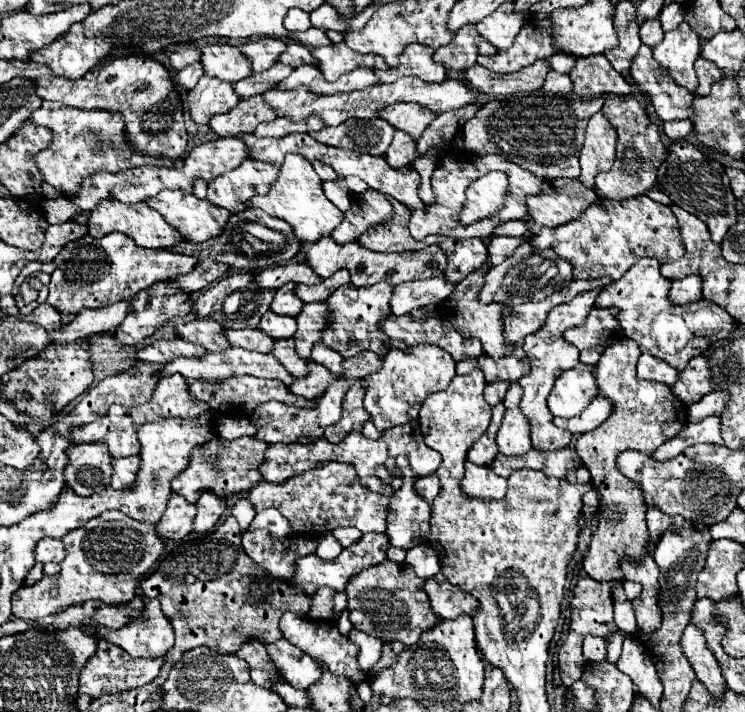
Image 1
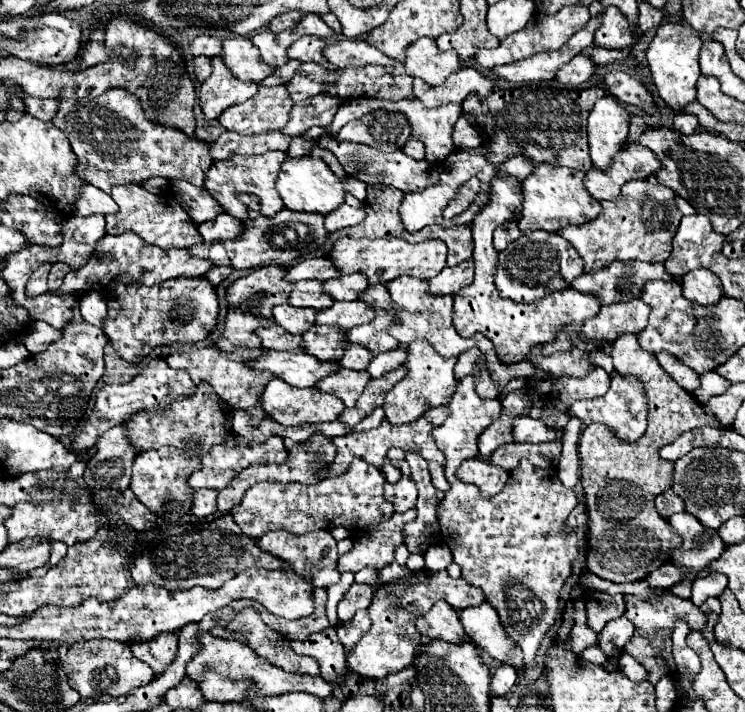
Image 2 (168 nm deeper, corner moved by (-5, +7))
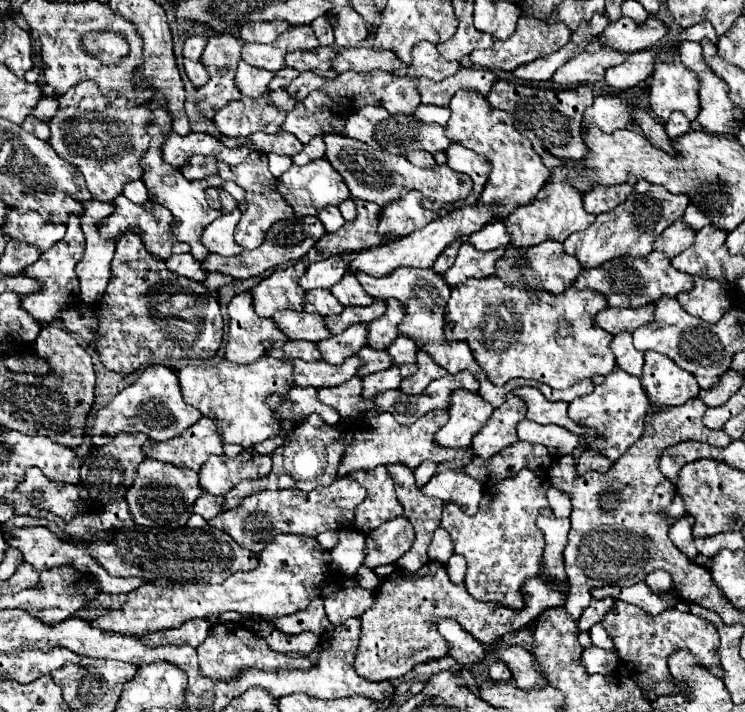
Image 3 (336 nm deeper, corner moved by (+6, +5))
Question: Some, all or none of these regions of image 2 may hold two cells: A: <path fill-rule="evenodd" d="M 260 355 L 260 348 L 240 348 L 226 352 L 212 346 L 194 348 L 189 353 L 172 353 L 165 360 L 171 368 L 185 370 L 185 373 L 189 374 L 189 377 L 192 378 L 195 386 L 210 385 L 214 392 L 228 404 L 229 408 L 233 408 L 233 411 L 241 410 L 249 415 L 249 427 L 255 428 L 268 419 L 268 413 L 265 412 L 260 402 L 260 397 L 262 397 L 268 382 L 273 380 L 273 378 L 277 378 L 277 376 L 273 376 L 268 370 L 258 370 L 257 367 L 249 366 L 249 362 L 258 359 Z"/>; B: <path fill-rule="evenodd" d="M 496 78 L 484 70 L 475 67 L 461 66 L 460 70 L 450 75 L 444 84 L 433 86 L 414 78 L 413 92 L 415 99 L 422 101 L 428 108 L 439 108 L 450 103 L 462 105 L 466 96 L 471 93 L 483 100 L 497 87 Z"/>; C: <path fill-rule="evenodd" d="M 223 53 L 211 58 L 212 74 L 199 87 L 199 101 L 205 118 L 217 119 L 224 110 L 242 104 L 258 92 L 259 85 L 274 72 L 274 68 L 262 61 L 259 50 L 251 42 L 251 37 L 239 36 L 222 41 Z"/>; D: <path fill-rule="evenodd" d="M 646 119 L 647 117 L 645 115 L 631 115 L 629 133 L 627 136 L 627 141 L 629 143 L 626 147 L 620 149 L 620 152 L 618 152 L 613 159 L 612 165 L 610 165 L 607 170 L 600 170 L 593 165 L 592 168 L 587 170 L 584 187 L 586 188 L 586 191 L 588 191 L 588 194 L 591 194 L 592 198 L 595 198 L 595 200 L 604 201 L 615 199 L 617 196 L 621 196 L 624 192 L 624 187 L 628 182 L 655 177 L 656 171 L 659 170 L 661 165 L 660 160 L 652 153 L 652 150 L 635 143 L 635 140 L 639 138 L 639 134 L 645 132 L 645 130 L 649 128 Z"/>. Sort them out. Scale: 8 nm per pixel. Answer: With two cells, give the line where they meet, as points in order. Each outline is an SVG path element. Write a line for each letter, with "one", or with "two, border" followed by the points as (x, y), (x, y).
A: one
B: one
C: two, border (223, 53), (223, 61), (234, 75), (239, 79), (255, 82), (258, 85)
D: one

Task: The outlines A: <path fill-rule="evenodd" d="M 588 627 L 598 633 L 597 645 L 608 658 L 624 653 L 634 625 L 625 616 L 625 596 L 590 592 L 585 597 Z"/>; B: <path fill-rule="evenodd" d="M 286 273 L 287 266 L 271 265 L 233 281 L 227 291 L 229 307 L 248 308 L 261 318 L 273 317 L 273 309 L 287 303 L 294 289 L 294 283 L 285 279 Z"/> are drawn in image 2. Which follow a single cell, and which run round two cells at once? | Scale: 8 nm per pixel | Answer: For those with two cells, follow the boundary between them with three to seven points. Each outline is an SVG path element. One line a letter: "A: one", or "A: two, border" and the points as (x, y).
A: two, border (624, 615), (622, 614), (608, 621), (598, 633)
B: one

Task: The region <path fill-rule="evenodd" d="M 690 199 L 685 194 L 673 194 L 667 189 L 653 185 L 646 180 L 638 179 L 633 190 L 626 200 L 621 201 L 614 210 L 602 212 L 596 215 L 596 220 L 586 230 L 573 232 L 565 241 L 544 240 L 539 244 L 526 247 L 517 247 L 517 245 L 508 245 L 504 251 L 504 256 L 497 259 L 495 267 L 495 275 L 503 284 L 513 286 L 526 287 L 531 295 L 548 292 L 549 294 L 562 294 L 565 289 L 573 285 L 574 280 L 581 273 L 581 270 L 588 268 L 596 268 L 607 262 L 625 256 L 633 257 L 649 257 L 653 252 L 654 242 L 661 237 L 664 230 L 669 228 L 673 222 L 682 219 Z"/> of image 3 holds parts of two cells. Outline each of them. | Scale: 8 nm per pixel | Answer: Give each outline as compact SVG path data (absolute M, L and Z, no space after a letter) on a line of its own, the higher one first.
M638 179L626 200L614 210L596 215L596 220L586 230L573 232L563 241L567 254L574 256L581 269L596 268L607 262L625 256L649 257L654 242L673 222L682 219L690 199L685 194L673 194L667 189Z
M544 240L539 244L526 247L508 245L504 251L504 256L497 259L494 276L497 276L503 284L511 287L519 285L526 287L531 295L543 292L558 295L573 285L581 270L581 264L577 258L565 252L562 242Z

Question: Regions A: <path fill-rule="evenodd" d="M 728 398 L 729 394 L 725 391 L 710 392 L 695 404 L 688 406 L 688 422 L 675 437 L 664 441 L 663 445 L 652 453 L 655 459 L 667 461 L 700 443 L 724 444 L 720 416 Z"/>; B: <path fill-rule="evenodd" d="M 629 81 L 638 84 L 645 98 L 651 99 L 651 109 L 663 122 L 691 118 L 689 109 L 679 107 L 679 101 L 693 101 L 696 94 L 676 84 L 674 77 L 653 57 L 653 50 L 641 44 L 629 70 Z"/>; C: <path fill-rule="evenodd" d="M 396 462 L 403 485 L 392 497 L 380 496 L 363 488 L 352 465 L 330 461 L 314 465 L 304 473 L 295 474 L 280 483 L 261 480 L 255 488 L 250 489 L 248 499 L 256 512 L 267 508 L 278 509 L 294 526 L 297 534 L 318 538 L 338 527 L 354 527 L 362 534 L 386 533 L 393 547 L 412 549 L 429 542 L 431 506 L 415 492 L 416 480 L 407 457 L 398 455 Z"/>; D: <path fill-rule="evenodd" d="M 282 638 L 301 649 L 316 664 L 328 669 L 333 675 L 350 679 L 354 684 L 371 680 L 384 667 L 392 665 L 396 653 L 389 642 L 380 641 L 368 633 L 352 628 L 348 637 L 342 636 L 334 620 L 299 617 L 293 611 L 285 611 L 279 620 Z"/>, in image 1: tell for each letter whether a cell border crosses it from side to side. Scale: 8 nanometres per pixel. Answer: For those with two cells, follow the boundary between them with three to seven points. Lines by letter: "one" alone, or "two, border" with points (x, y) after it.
A: two, border (719, 416), (709, 415), (697, 422), (688, 422)
B: one
C: two, border (390, 497), (387, 501), (385, 518), (386, 532)
D: two, border (347, 637), (357, 646), (356, 660), (364, 671), (368, 671), (378, 661), (384, 642)

